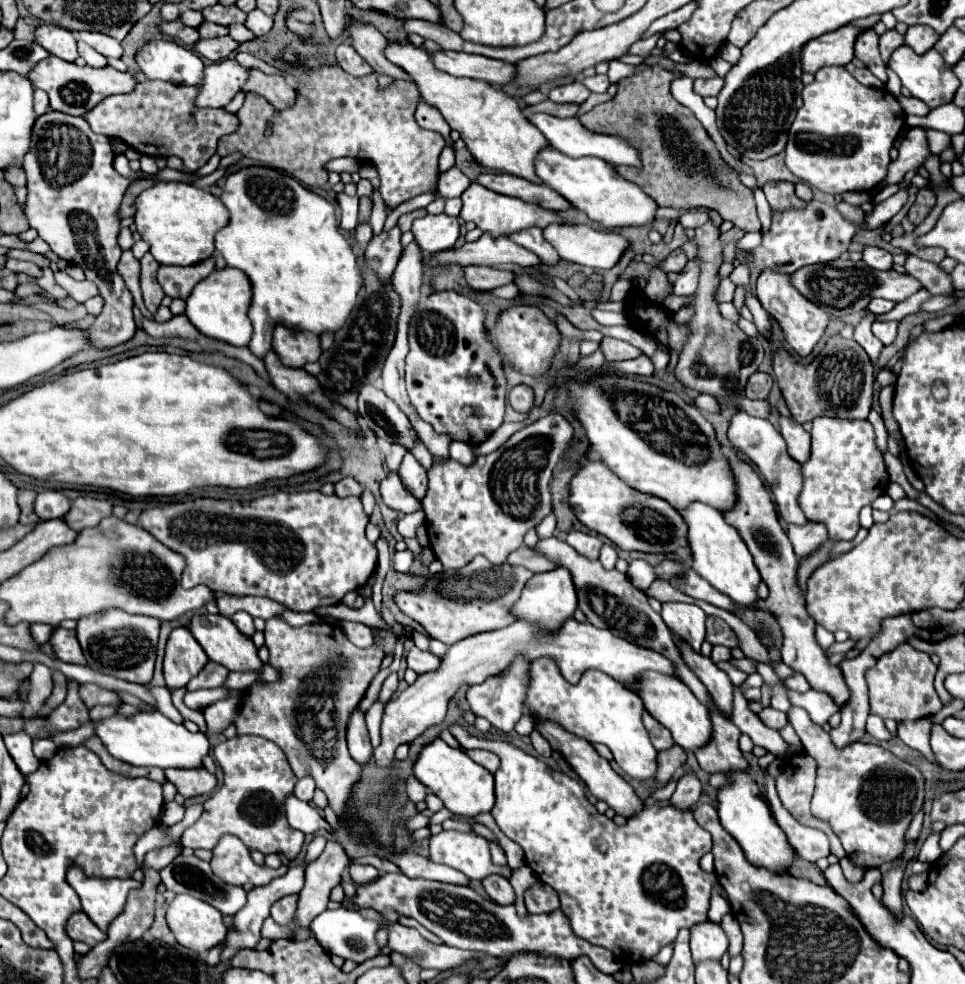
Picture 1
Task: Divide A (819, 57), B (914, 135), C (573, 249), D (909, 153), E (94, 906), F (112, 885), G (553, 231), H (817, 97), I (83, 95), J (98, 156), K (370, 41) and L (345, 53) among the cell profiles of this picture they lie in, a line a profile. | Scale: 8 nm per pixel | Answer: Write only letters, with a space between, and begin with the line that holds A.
A
B D
C G
E F
H
I
J
K
L

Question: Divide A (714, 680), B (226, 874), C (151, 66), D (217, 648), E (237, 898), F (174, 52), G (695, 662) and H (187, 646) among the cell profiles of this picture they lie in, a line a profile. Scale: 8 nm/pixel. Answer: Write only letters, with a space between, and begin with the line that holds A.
A G
B
C F
D
E
H

